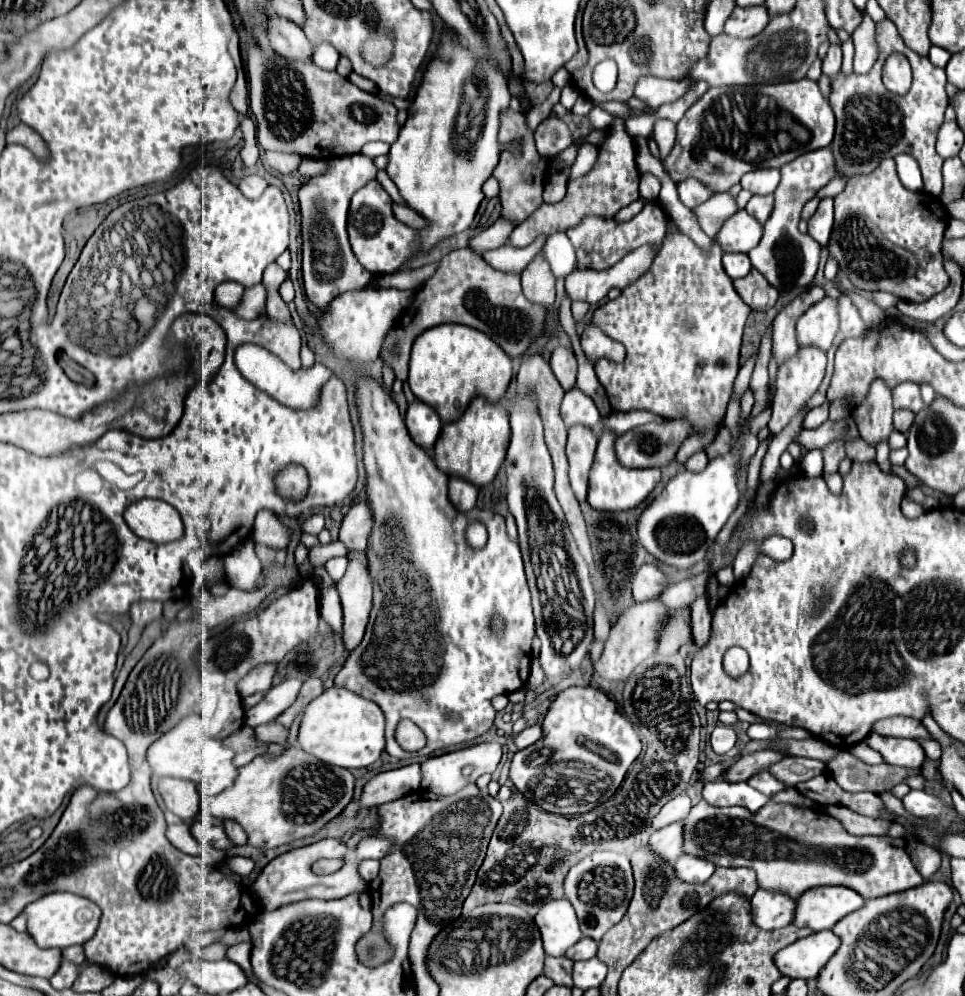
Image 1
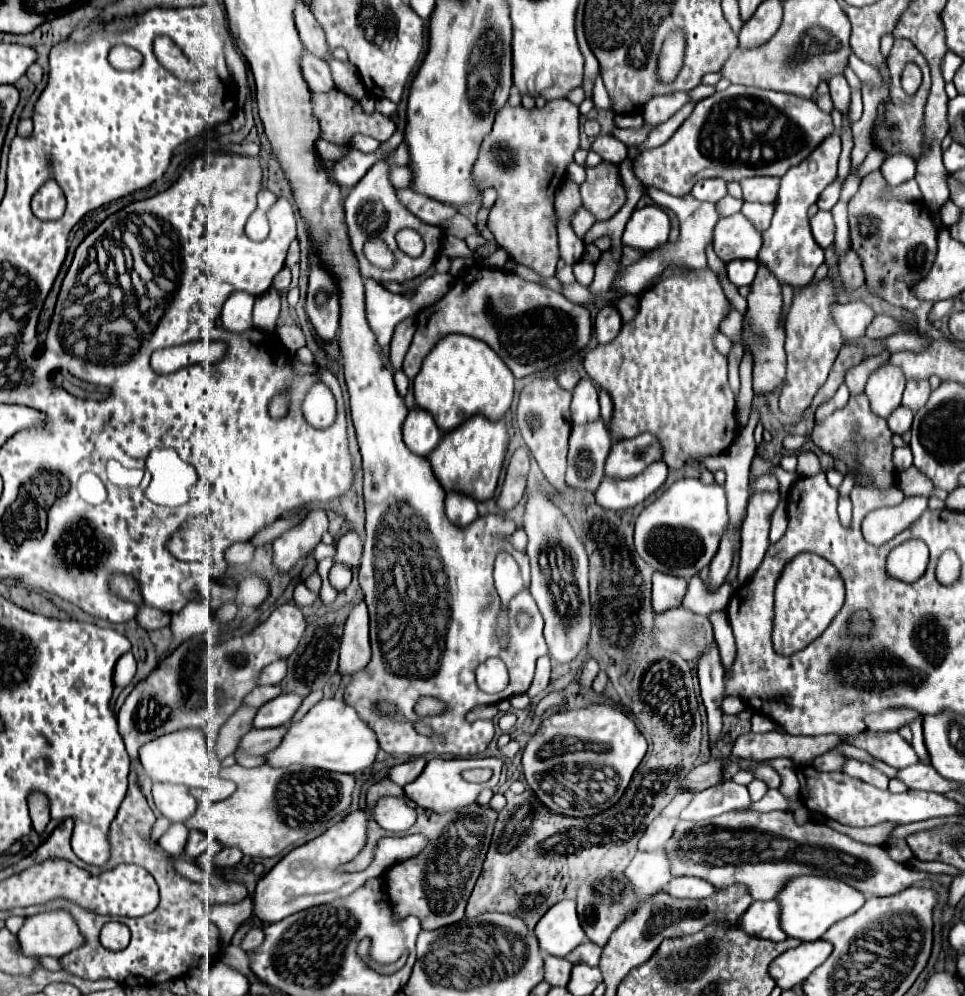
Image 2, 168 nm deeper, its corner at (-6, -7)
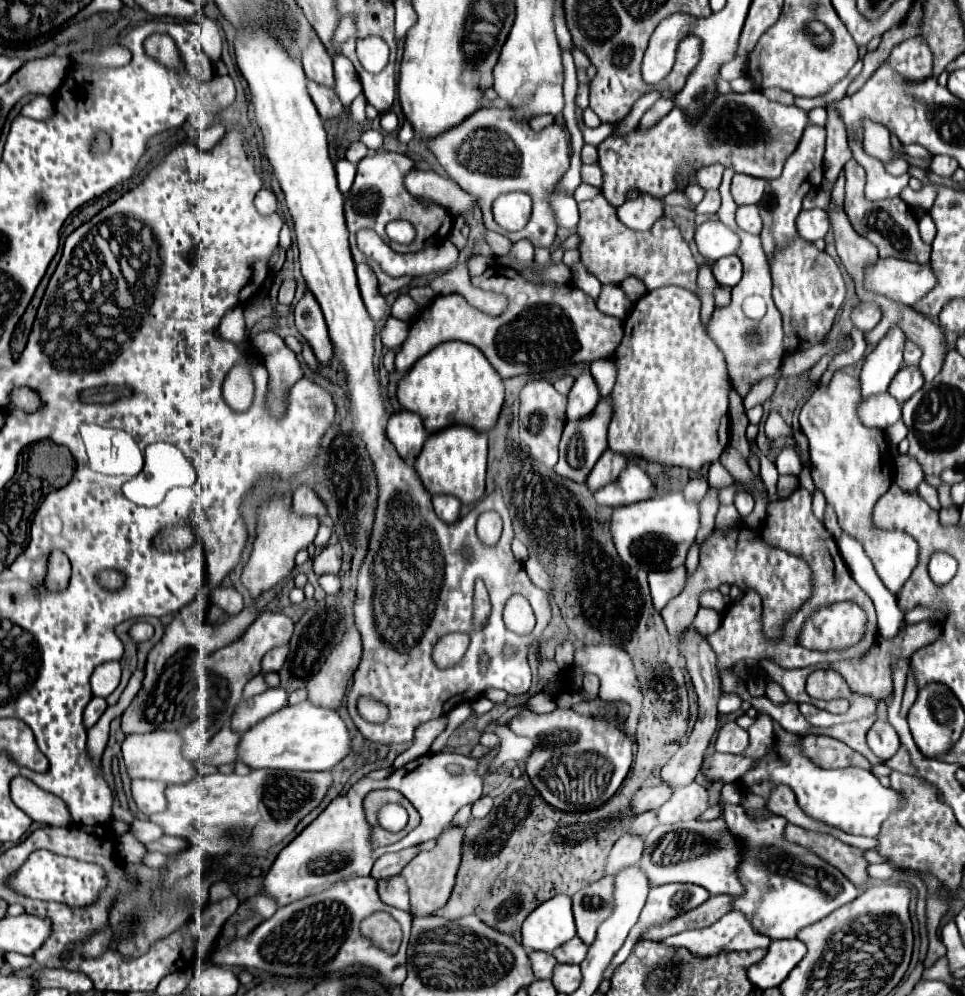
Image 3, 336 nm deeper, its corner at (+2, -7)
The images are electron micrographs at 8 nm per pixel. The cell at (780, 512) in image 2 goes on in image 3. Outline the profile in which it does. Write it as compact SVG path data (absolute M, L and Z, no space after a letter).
M751 441L751 447L753 447L755 453L759 455L759 461L761 461L761 479L763 479L763 483L767 485L767 491L769 491L771 499L775 501L775 499L777 499L777 495L775 495L775 485L777 485L777 477L779 477L777 467L773 465L773 461L767 459L767 455L763 455L763 453L757 449L757 445L755 445L753 441Z

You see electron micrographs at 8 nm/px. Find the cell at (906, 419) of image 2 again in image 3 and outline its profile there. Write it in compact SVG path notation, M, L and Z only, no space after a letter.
M889 393L871 395L861 399L857 415L863 425L885 429L901 419L901 405Z

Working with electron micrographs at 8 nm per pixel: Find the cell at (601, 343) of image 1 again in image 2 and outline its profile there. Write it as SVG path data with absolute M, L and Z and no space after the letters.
M603 307L597 317L595 317L595 327L593 327L593 335L597 339L599 345L607 345L611 343L621 327L621 317L617 313L617 309L611 307Z

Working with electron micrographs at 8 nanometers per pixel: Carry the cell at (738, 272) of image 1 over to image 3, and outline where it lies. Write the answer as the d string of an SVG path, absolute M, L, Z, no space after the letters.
M731 255L731 257L721 257L715 261L713 265L713 275L717 279L719 285L727 285L727 287L735 287L741 279L741 261L737 255Z

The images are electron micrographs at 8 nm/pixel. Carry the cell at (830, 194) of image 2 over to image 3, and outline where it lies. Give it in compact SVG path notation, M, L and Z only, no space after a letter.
M829 111L829 123L827 123L827 149L825 149L825 183L831 185L843 165L853 157L849 145L847 145L847 133L845 127L835 111Z

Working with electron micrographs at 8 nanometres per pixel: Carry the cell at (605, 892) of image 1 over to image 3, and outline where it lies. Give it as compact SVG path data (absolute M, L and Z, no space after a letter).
M603 877L579 889L573 895L573 915L577 925L577 937L585 945L593 943L597 927L611 915L615 907L613 889L615 889L615 879Z

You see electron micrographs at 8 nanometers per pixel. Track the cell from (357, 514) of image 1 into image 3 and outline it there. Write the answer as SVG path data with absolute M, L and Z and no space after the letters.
M327 545L315 559L313 559L313 571L317 577L321 577L323 573L337 573L341 567L341 557L343 551L339 549L339 545Z

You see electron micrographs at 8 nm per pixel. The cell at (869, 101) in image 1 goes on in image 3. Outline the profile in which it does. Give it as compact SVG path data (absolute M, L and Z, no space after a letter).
M911 37L899 43L891 51L891 57L887 61L891 63L891 67L895 67L895 71L907 75L907 79L919 81L931 77L933 73L933 53L923 37Z

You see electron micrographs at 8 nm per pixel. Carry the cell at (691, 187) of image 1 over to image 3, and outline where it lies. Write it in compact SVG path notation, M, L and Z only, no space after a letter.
M715 163L715 165L707 165L703 169L697 171L697 183L703 185L703 189L717 189L721 183L721 175L723 175L723 165Z

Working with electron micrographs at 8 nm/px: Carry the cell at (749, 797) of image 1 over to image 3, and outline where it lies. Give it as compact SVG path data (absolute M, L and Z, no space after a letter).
M699 783L675 789L671 799L663 803L657 811L657 821L661 825L675 825L697 819L707 809L707 791Z

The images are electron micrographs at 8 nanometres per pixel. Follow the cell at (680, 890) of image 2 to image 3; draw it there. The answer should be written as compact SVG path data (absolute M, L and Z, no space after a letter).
M669 883L669 885L659 885L659 887L651 887L647 903L639 915L639 921L633 925L629 937L625 939L623 947L619 949L619 953L613 957L609 969L605 971L605 979L611 979L611 973L615 971L615 967L619 967L619 963L623 963L631 949L633 943L649 929L655 925L663 925L671 919L675 919L677 915L683 915L695 907L699 907L701 903L705 903L709 897L709 893L699 887L699 885L689 885L689 883Z

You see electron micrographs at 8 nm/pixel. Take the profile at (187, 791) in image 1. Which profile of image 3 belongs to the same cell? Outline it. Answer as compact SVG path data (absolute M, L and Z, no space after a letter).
M133 779L131 781L131 793L135 799L135 805L141 813L153 815L159 811L165 811L165 783L159 781L145 781L145 779Z

